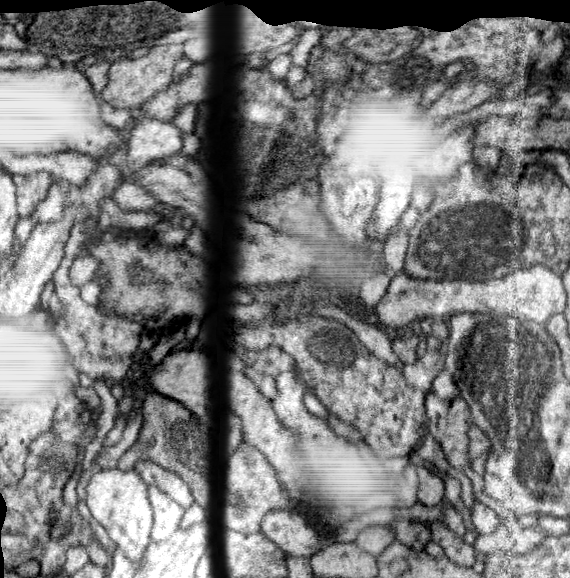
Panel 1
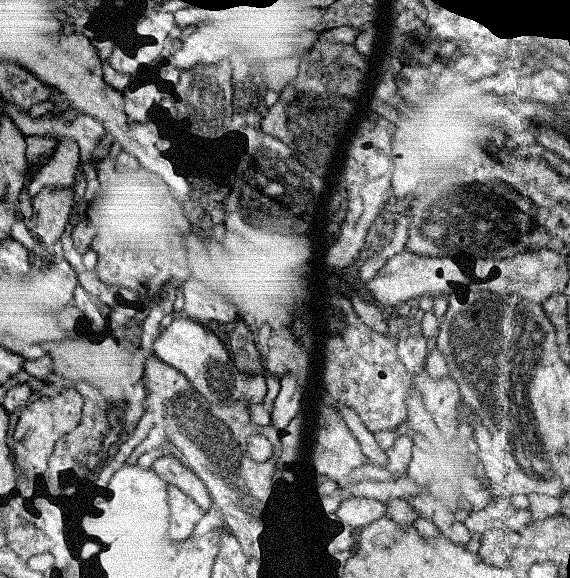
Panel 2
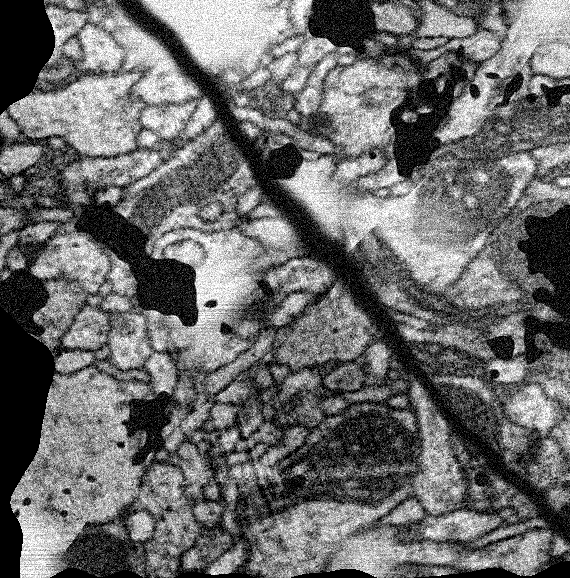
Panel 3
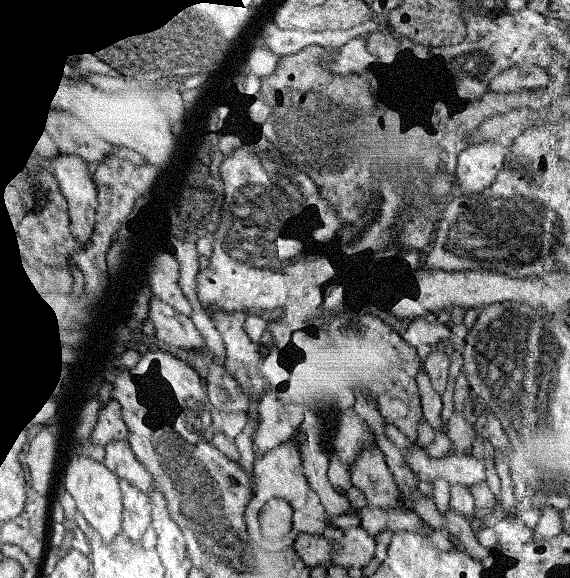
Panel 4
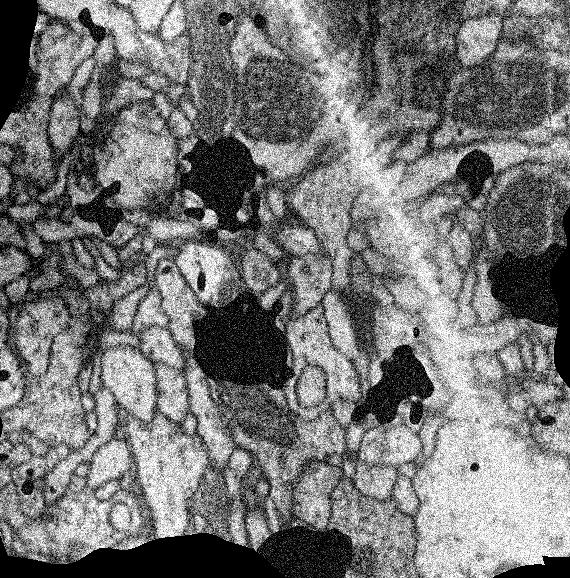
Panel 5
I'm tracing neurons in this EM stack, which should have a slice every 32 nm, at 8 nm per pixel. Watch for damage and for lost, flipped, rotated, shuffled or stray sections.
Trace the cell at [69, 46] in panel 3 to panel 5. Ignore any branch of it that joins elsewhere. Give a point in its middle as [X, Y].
[105, 493]

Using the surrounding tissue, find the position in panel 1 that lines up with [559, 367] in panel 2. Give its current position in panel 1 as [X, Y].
[567, 384]

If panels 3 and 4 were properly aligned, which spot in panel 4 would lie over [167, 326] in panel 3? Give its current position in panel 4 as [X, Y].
[338, 509]

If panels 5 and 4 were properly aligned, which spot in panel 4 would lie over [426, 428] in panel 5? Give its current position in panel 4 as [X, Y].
[382, 533]

